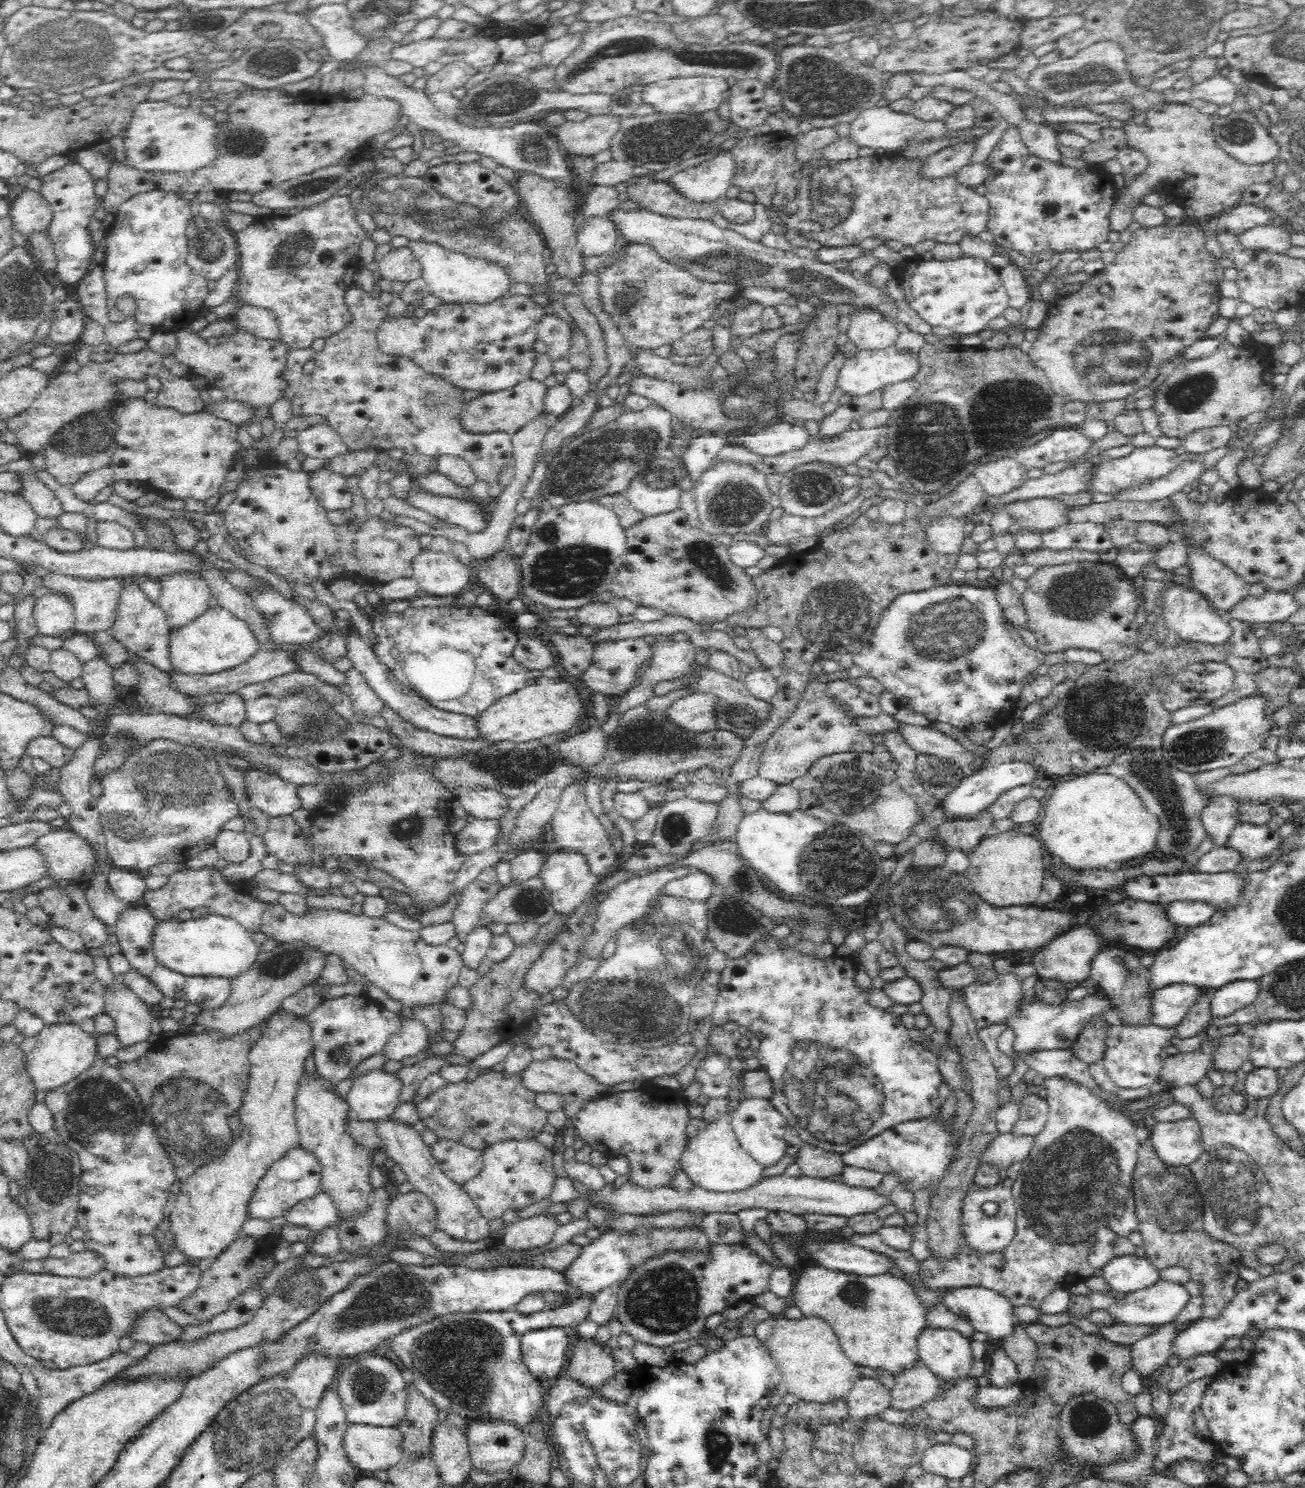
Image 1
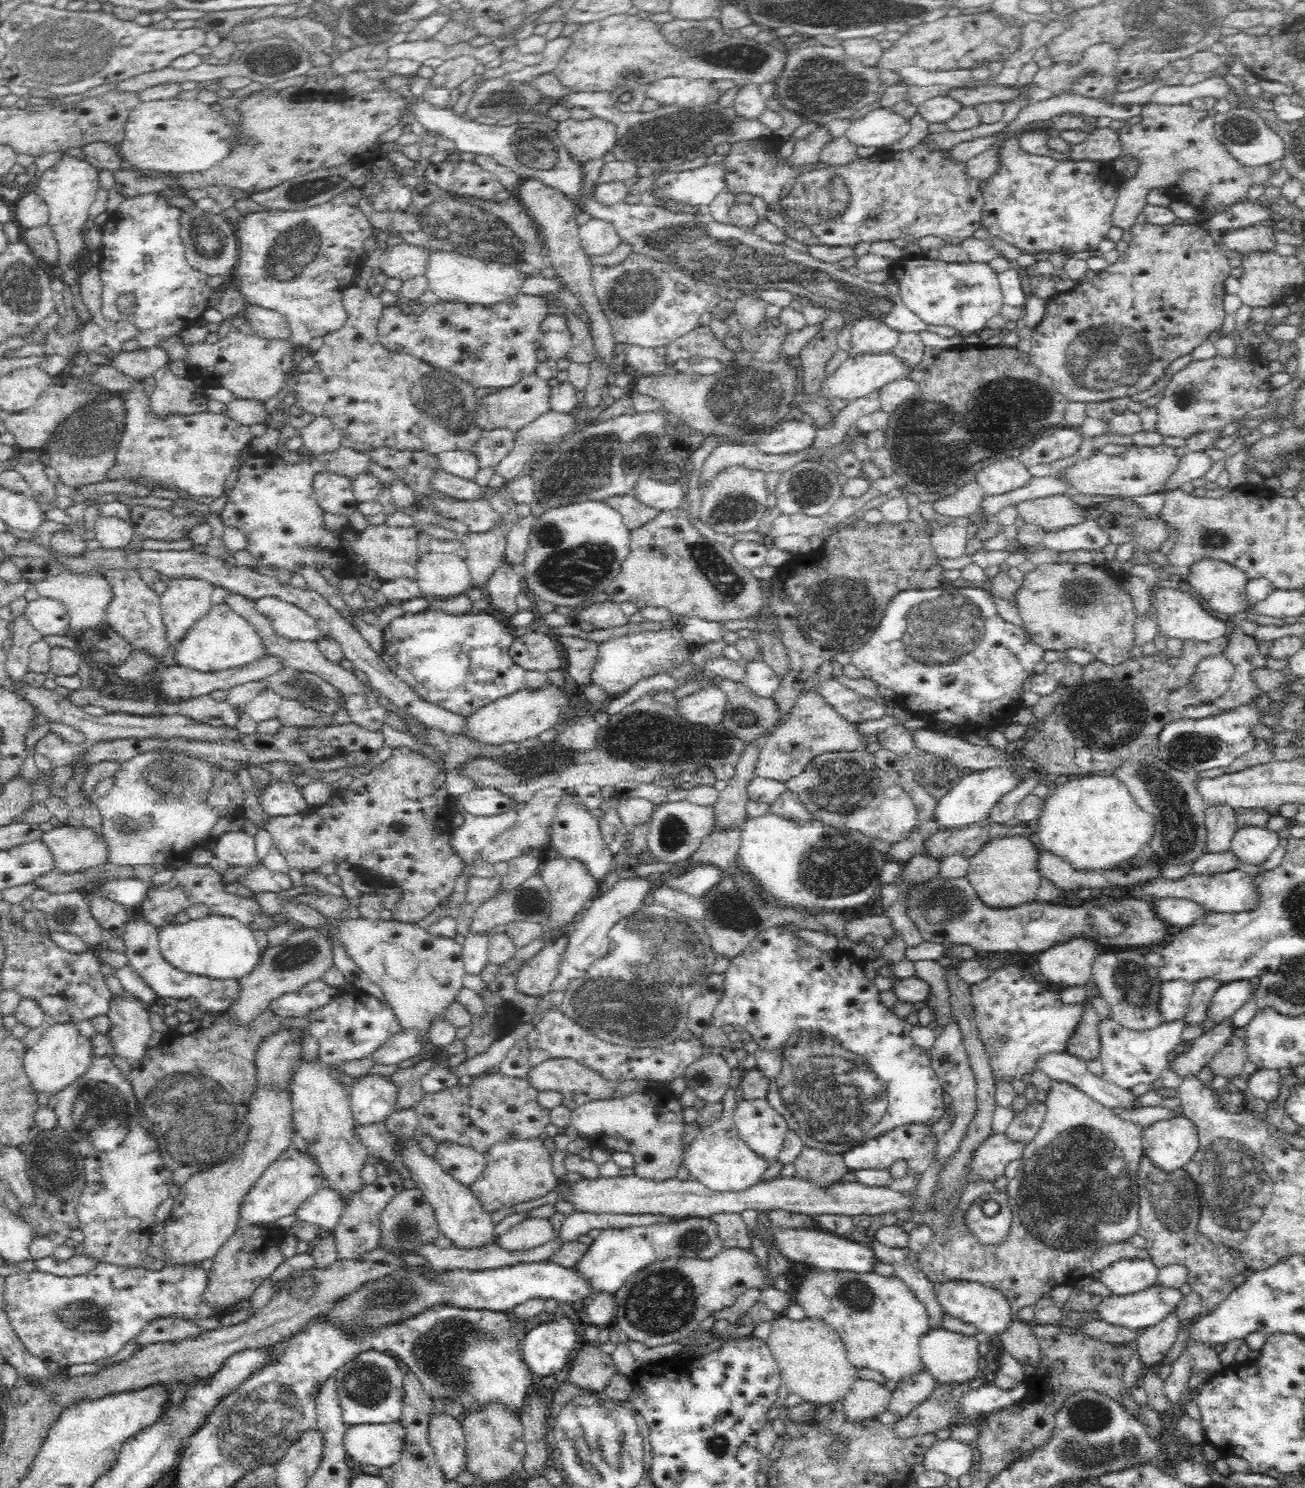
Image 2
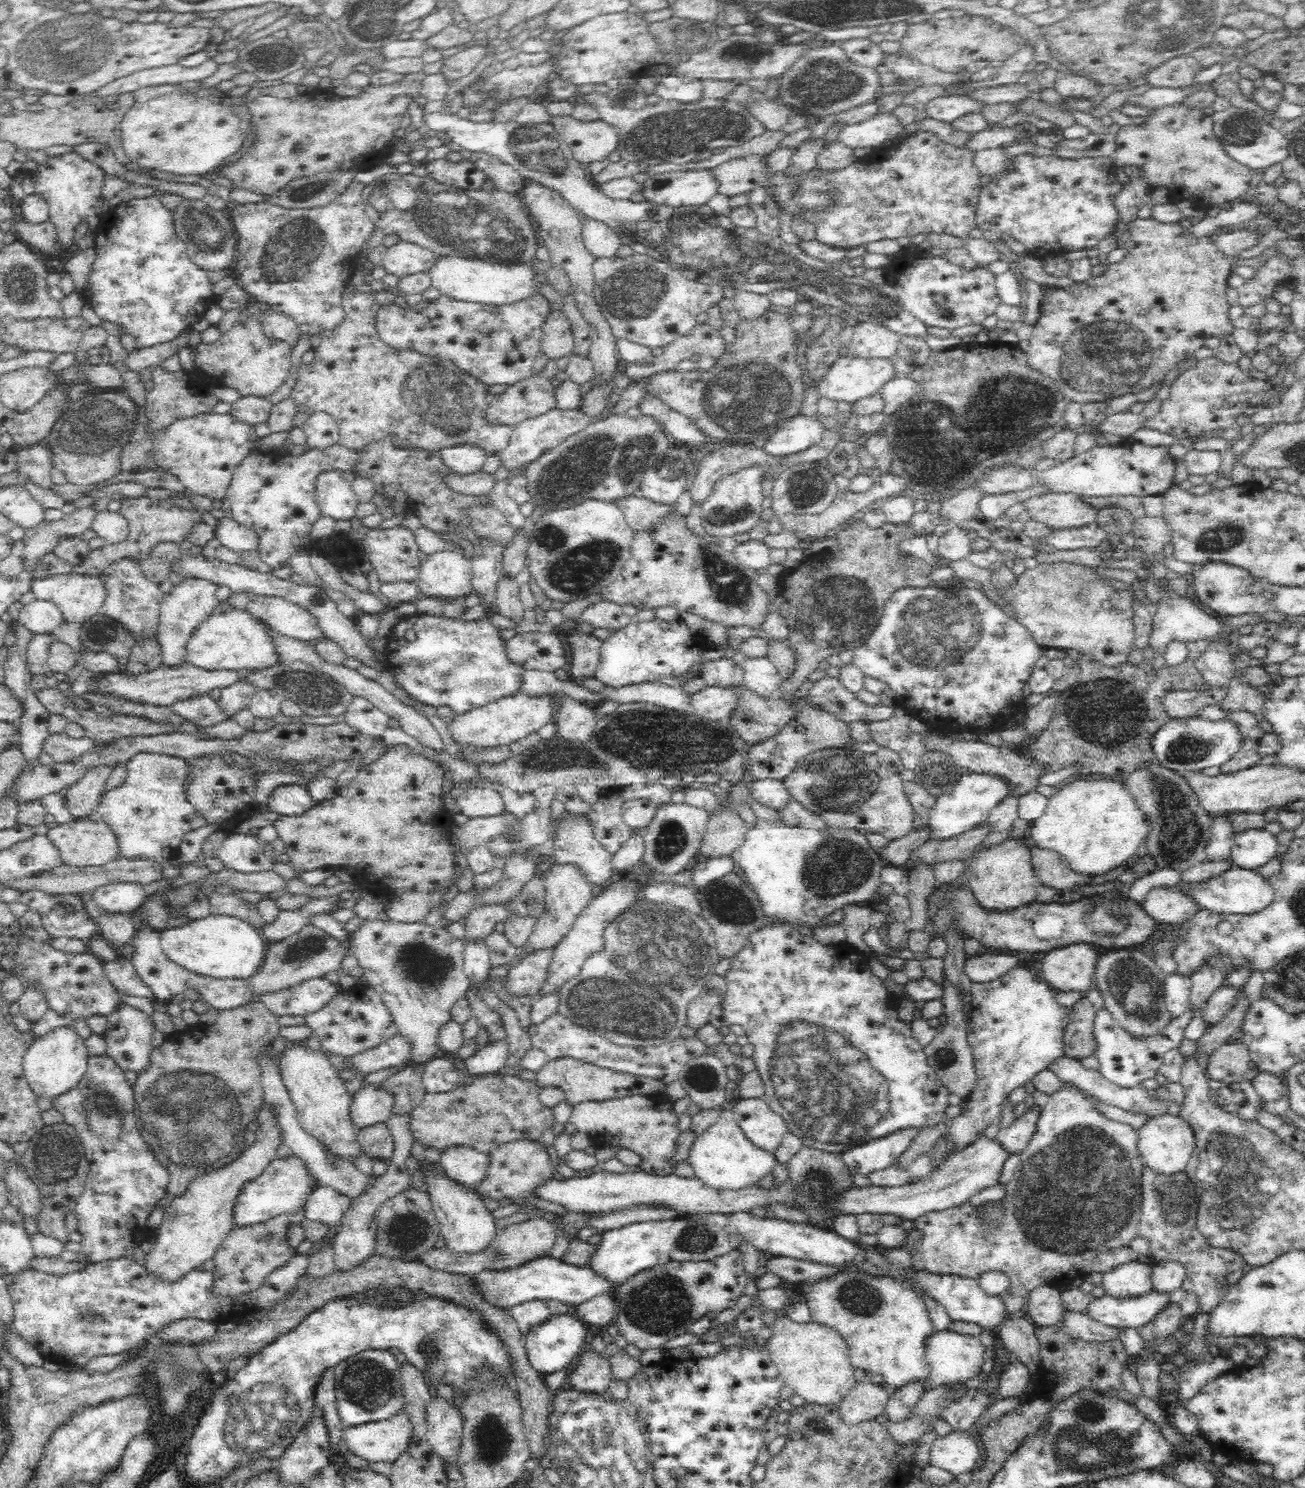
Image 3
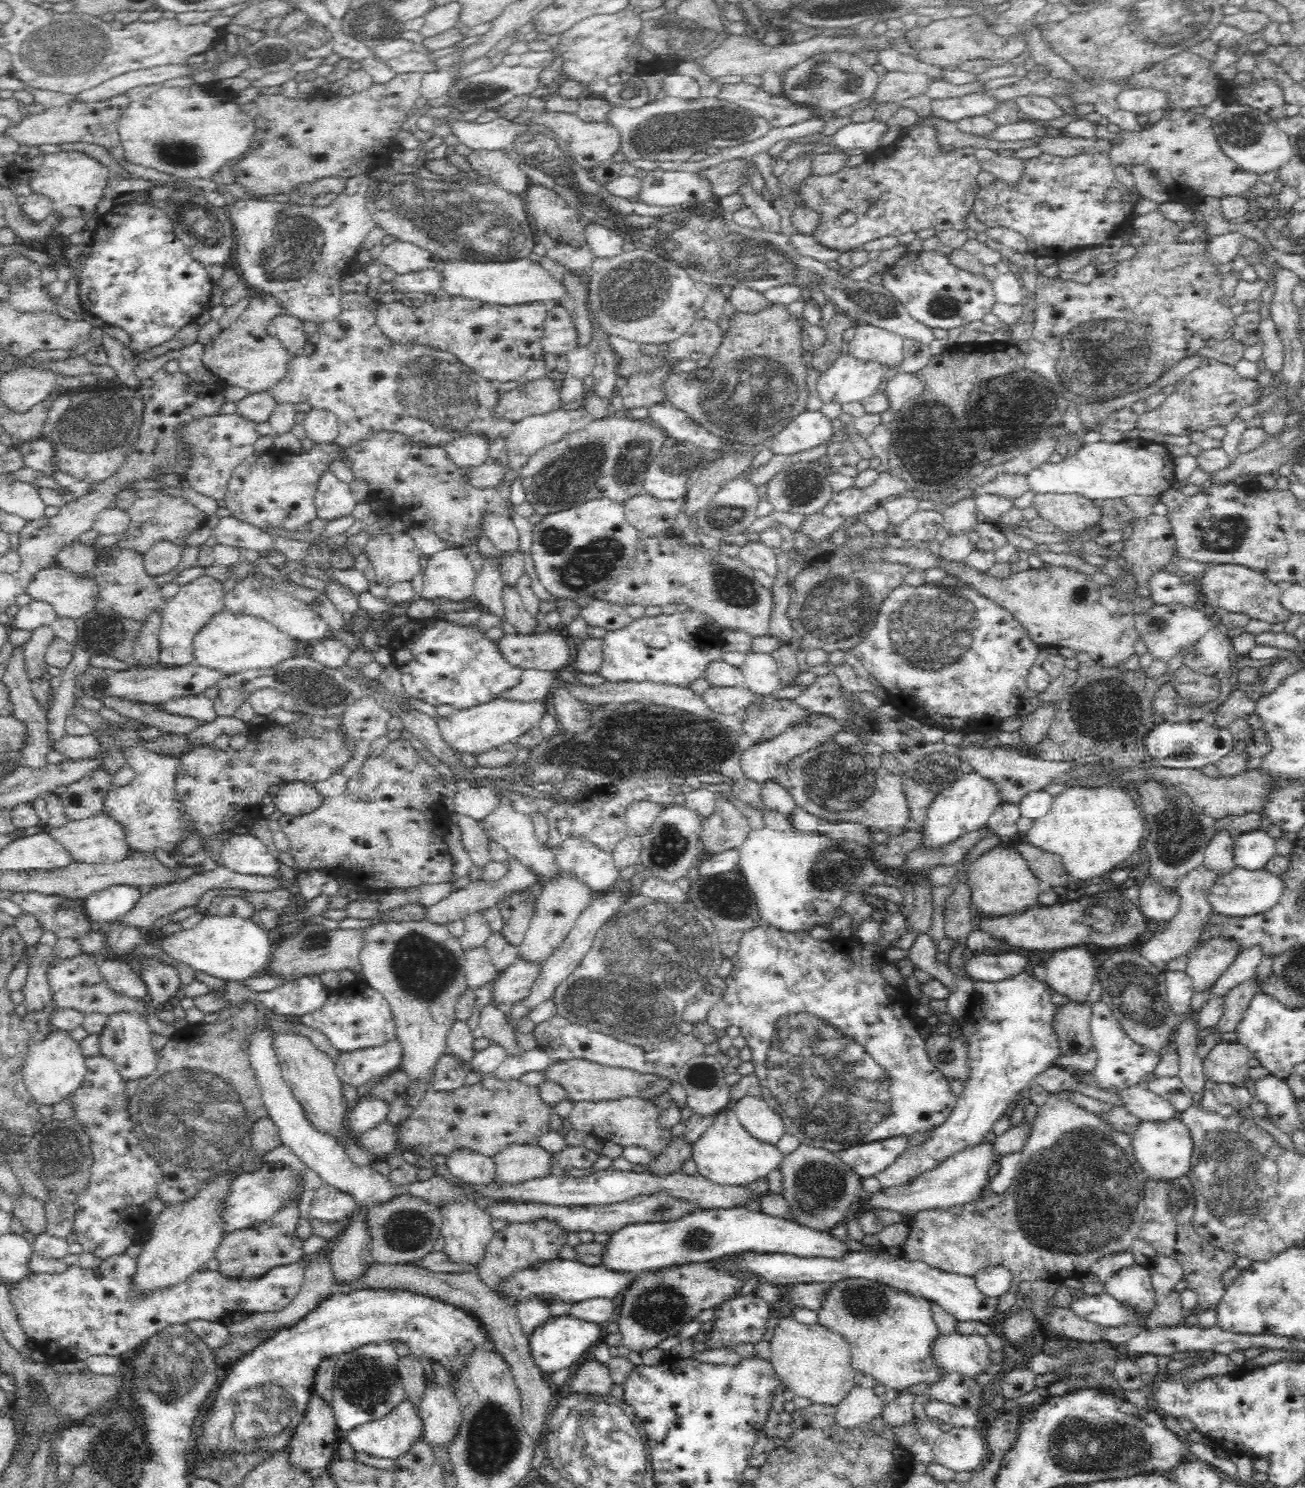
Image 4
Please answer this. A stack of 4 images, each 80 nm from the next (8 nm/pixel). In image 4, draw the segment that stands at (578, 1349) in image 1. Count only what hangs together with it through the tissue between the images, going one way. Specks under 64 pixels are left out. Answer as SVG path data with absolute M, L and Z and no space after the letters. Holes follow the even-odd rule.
M596 1359L586 1361L568 1380L564 1391L569 1395L605 1395L611 1393L613 1382L605 1365Z

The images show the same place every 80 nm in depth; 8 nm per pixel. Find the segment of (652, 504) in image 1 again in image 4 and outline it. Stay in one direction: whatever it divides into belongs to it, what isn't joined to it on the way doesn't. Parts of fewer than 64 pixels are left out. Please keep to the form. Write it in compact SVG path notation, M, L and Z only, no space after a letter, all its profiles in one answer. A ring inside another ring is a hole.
M650 464L646 469L645 491L660 500L675 500L687 494L688 472L668 474L658 464Z

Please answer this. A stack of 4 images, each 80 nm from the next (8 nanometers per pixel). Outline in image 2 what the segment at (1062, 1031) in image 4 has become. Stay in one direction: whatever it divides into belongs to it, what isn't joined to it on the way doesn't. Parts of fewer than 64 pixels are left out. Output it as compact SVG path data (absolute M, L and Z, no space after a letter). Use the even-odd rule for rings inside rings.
M1088 1000L1081 1004L1080 1020L1072 1028L1065 1053L1083 1061L1097 1059L1099 1056L1099 1033L1096 1009Z

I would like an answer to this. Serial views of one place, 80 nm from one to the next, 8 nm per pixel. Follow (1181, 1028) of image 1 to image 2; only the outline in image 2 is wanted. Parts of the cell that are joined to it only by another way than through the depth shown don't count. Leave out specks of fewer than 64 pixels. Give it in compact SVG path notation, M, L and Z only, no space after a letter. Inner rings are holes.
M1205 977L1193 982L1193 990L1189 1000L1187 1013L1185 1014L1187 1025L1202 1023L1206 1018L1206 1010L1213 994L1224 982L1216 977Z

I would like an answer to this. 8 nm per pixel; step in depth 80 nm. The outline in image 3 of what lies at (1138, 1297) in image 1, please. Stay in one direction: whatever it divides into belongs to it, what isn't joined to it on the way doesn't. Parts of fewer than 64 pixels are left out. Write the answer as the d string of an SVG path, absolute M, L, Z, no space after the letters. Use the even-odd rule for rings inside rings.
M1154 1291L1146 1296L1128 1300L1105 1294L1098 1298L1093 1297L1081 1312L1104 1326L1118 1330L1128 1327L1140 1328L1146 1322L1150 1322L1169 1300L1170 1296Z

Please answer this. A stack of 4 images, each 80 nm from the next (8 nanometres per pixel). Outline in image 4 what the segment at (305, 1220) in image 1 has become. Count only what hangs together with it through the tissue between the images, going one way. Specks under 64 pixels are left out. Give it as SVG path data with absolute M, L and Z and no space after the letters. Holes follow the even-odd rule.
M322 1185L311 1202L311 1215L320 1220L348 1220L356 1208L360 1207L352 1193Z

